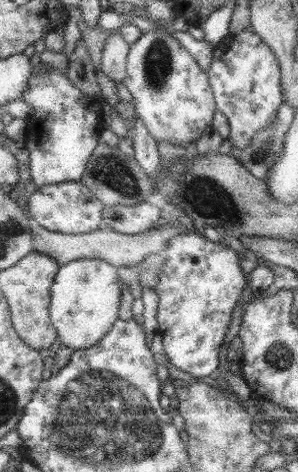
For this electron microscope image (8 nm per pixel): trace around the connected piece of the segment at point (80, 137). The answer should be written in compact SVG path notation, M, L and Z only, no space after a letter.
M35 68L29 90L21 100L30 102L32 110L34 110L28 121L26 147L31 152L30 170L35 184L40 188L61 184L61 182L82 181L95 150L101 144L100 136L102 136L102 132L110 128L105 124L104 118L100 116L108 102L96 97L85 96L72 84L67 72L56 72L54 68L43 73L36 72Z

